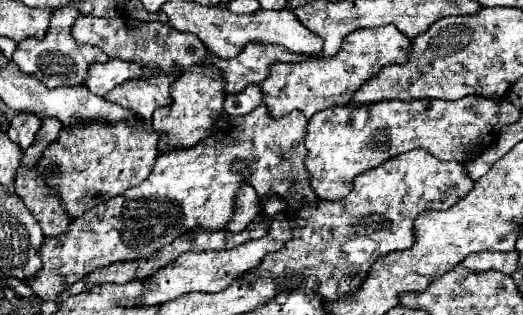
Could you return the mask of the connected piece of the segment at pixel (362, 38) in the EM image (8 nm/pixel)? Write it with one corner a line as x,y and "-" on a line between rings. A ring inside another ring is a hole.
378,26
378,28
362,28
352,32
342,42
342,48
336,56
310,58
304,62
274,62
270,66
270,76
262,82
262,90
266,92
264,104
270,108
274,118
284,116
298,108
306,118
312,118
316,112
346,106
350,96
372,76
380,72
380,68
390,64
406,64
410,58
412,40
406,38
398,28

